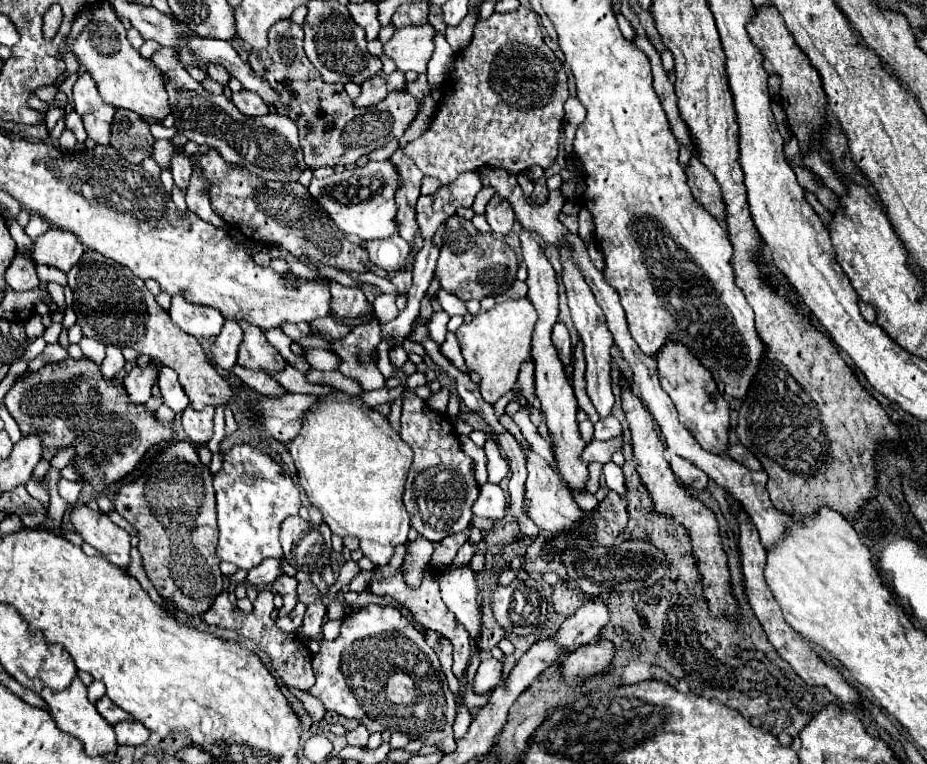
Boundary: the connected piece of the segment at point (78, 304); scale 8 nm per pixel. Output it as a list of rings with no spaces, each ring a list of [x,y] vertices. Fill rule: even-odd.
[[[91,249],[83,253],[79,263],[67,273],[67,279],[73,293],[71,307],[85,337],[97,339],[105,345],[115,345],[119,349],[131,347],[153,357],[157,363],[175,369],[179,373],[179,383],[183,385],[195,411],[201,411],[207,405],[223,407],[229,403],[231,387],[209,363],[205,349],[193,335],[187,335],[171,321],[169,313],[159,307],[155,295],[147,289],[143,279],[139,279],[137,285],[137,277],[133,273]],[[129,279],[133,279],[133,285]]]

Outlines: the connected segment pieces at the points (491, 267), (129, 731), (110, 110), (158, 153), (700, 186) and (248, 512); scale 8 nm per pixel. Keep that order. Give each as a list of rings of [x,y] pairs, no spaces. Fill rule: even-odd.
[[[453,215],[445,223],[443,245],[439,249],[439,259],[435,267],[435,279],[439,281],[441,289],[457,295],[463,301],[497,297],[513,285],[515,273],[517,257],[501,237],[477,231],[477,227],[471,221],[459,215]]]
[[[121,721],[113,725],[119,745],[143,745],[149,739],[149,729],[139,721]]]
[[[83,73],[73,85],[73,101],[75,101],[75,111],[83,117],[83,125],[89,139],[93,139],[97,145],[109,147],[111,121],[117,109],[101,101],[95,81],[87,73]]]
[[[157,139],[155,145],[153,145],[151,157],[157,161],[157,165],[159,165],[161,169],[171,169],[171,159],[173,159],[173,155],[175,155],[177,151],[181,151],[181,147],[173,145],[171,139]]]
[[[691,157],[691,161],[687,163],[685,169],[687,177],[689,177],[689,187],[695,195],[695,199],[721,223],[723,223],[723,201],[721,201],[721,189],[715,181],[715,177],[711,175],[709,169],[705,169],[697,157]]]
[[[249,443],[233,445],[223,455],[223,467],[213,481],[217,493],[217,525],[219,525],[219,545],[217,557],[221,561],[233,563],[239,569],[249,569],[259,565],[263,559],[281,559],[279,527],[289,515],[297,515],[301,507],[299,489],[293,479],[273,461],[267,453],[251,447]]]

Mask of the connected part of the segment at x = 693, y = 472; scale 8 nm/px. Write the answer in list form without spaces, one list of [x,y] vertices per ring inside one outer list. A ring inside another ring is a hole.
[[[675,457],[669,461],[671,463],[671,469],[673,473],[677,475],[677,479],[687,485],[687,487],[693,487],[693,489],[703,489],[709,481],[709,477],[699,469],[695,467],[691,461],[687,459],[681,459],[681,457]]]

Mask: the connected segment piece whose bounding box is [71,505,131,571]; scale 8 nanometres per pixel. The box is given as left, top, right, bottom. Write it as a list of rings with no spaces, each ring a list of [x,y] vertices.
[[[85,505],[77,507],[71,515],[75,531],[85,543],[95,547],[109,563],[121,569],[129,569],[129,533],[109,521],[103,511],[89,511]]]

